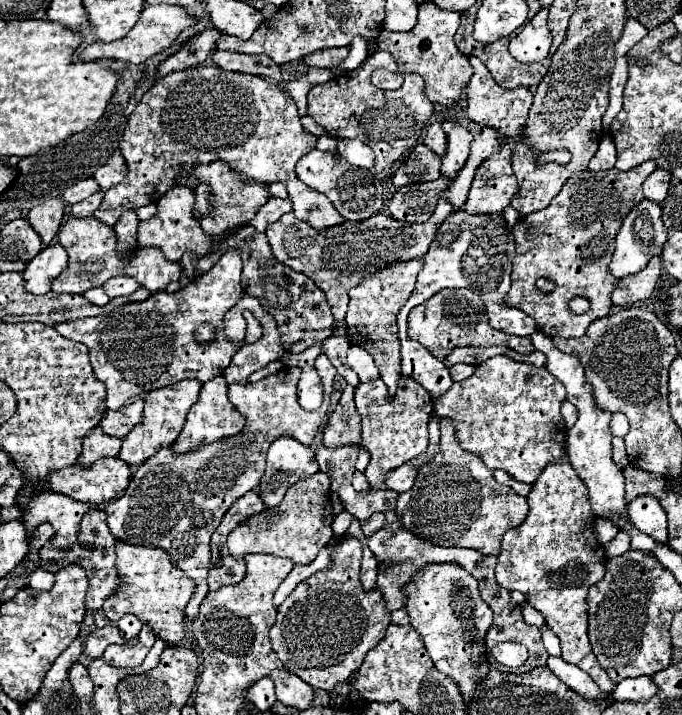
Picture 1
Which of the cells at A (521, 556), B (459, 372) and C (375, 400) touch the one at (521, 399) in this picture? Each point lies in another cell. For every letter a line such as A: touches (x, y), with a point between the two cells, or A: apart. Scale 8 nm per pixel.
A: touches (547, 466)
B: touches (467, 377)
C: touches (433, 407)

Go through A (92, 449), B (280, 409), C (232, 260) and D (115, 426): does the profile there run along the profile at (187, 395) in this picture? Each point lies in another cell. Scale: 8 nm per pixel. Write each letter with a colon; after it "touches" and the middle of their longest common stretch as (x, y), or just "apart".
A: touches (120, 447)
B: touches (152, 455)
C: touches (173, 383)
D: touches (140, 420)

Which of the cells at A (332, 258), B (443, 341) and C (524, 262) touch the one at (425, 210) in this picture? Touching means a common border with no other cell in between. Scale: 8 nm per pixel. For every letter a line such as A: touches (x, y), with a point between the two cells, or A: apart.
A: touches (413, 222)
B: apart
C: apart

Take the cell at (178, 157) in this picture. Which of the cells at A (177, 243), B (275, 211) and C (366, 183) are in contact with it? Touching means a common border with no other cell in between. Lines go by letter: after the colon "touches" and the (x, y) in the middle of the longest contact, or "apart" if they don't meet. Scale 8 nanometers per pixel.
A: touches (166, 192)
B: touches (290, 204)
C: touches (316, 189)

